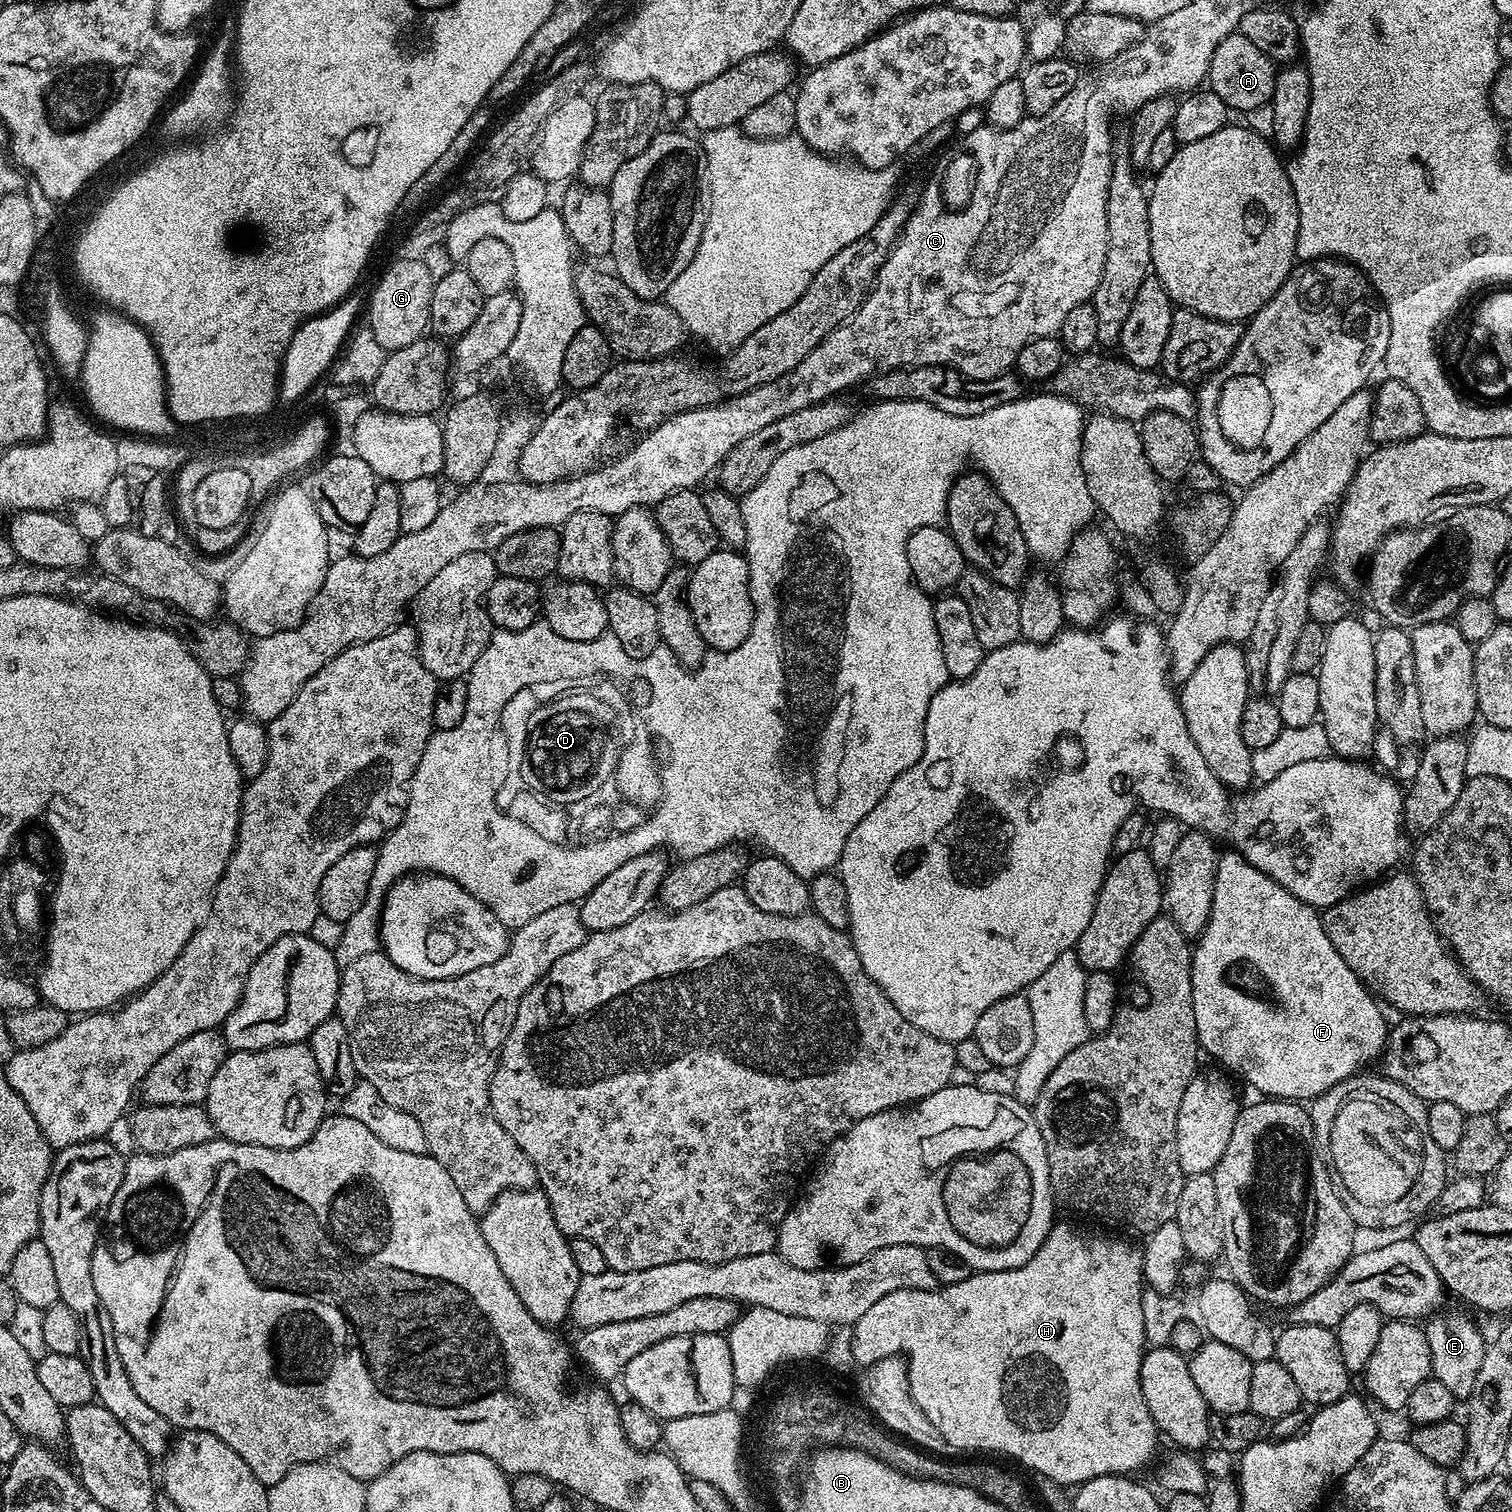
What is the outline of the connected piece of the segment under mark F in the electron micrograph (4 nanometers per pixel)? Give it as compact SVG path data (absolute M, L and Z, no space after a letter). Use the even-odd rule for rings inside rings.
M1235 850L1221 855L1216 861L1216 881L1214 882L1214 902L1212 903L1212 916L1204 931L1200 933L1194 944L1192 954L1192 989L1194 990L1194 1018L1196 1019L1196 1038L1201 1049L1204 1048L1217 1060L1215 1062L1221 1069L1229 1073L1237 1072L1252 1088L1260 1091L1264 1098L1290 1100L1293 1102L1311 1102L1324 1092L1329 1092L1343 1080L1357 1075L1371 1060L1379 1061L1390 1039L1390 1024L1384 1021L1385 1009L1378 1003L1367 984L1357 976L1346 962L1342 962L1342 954L1334 950L1334 942L1324 929L1321 913L1311 908L1290 894L1262 870L1244 860L1244 857Z

